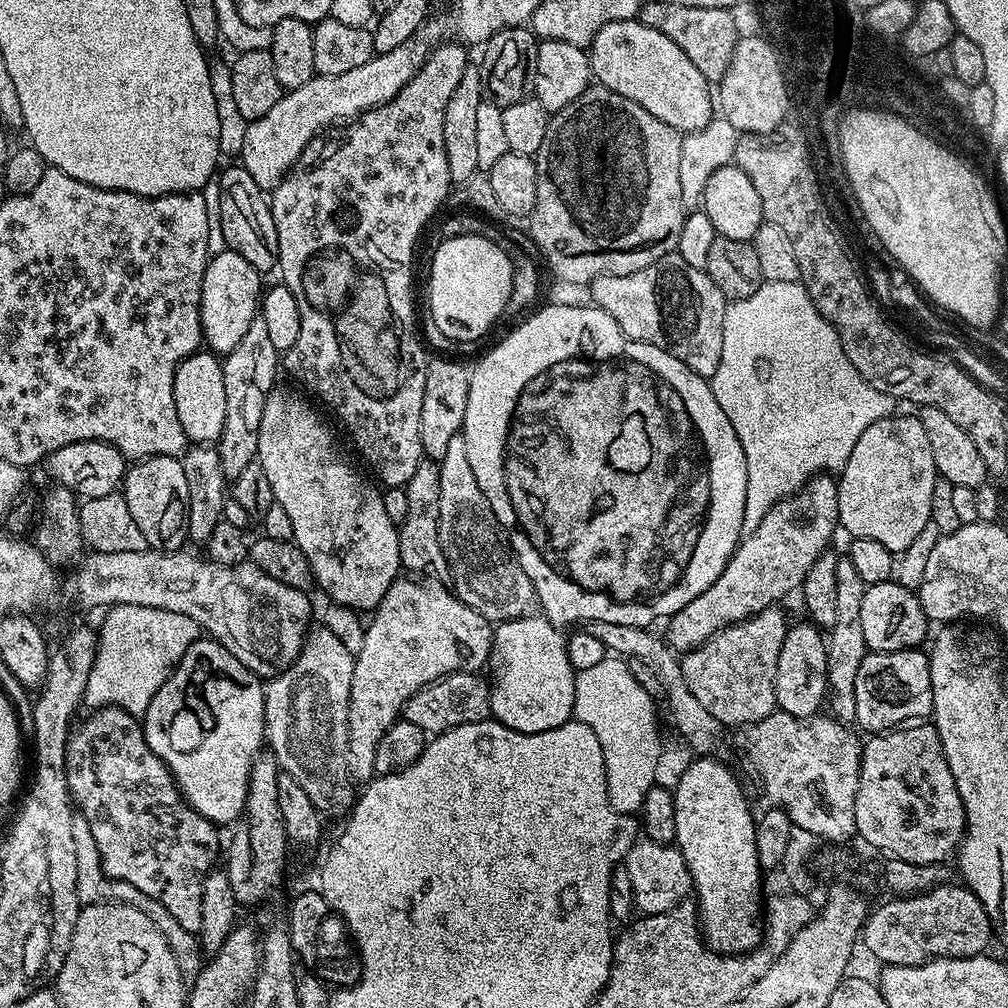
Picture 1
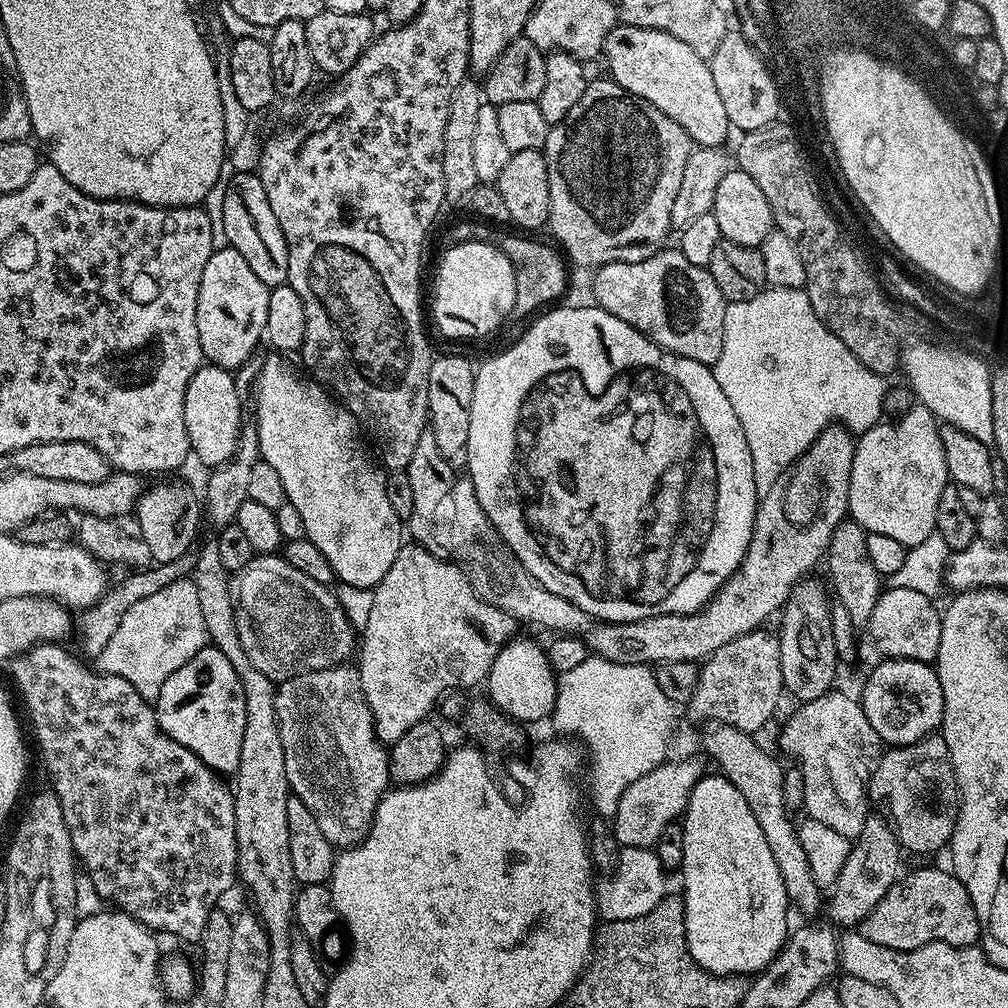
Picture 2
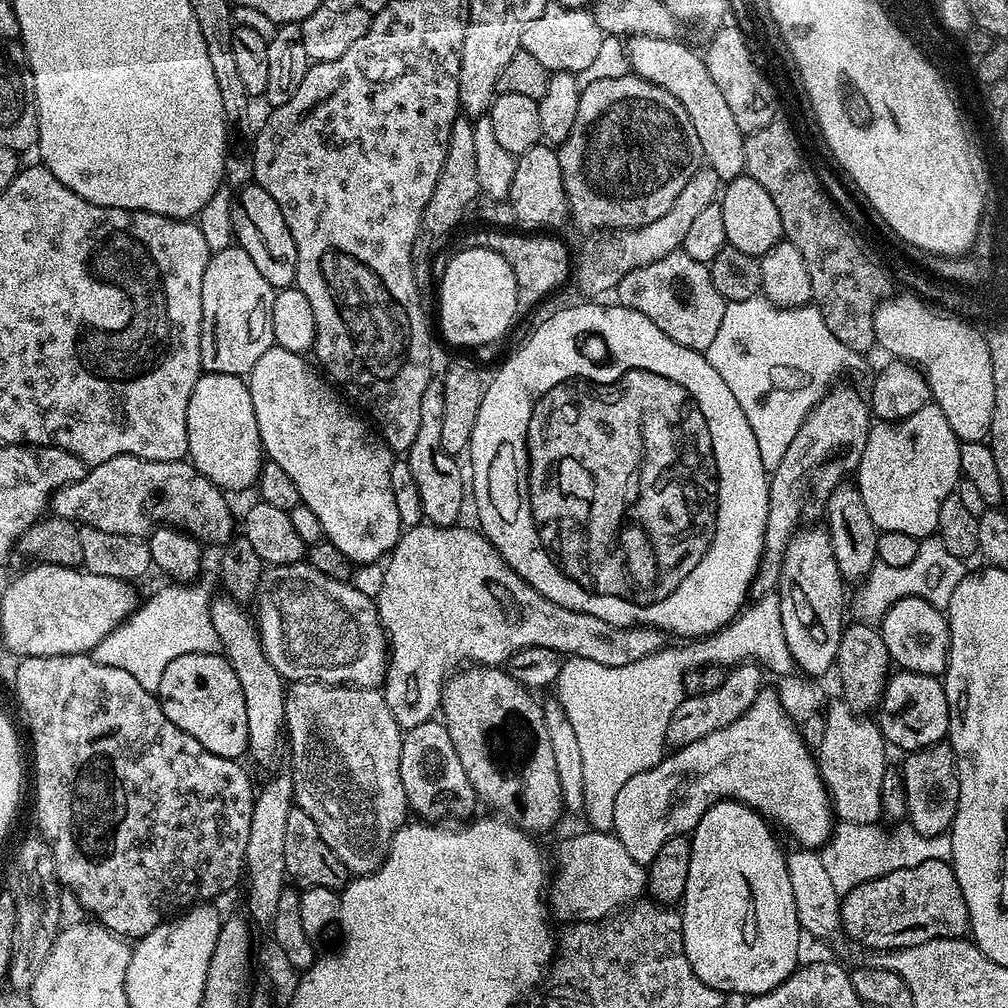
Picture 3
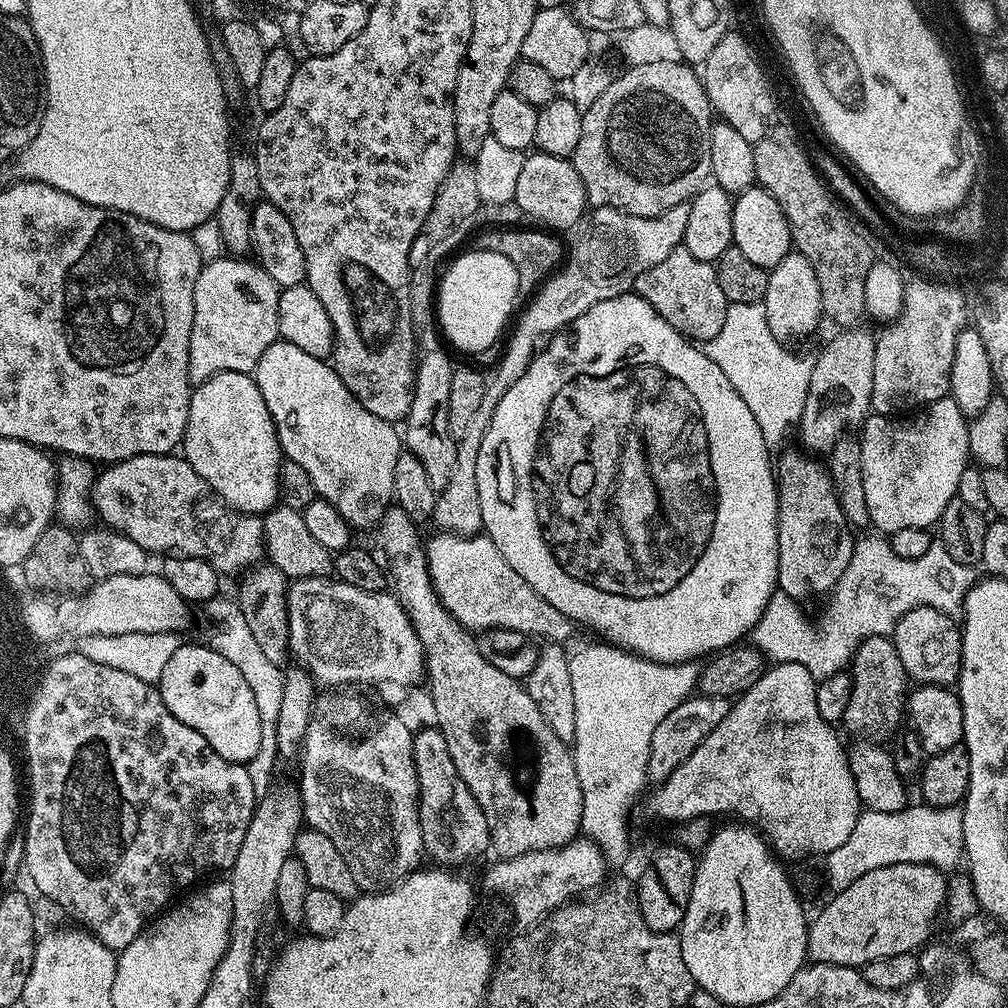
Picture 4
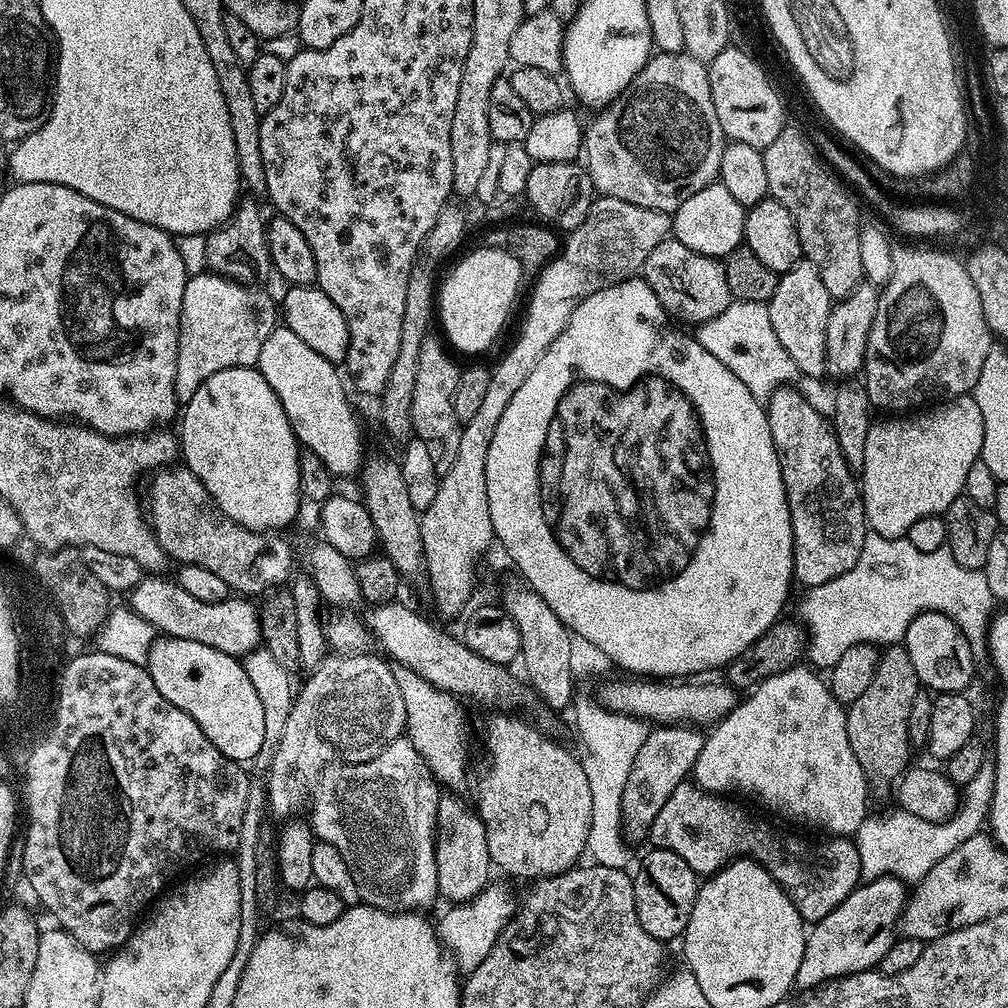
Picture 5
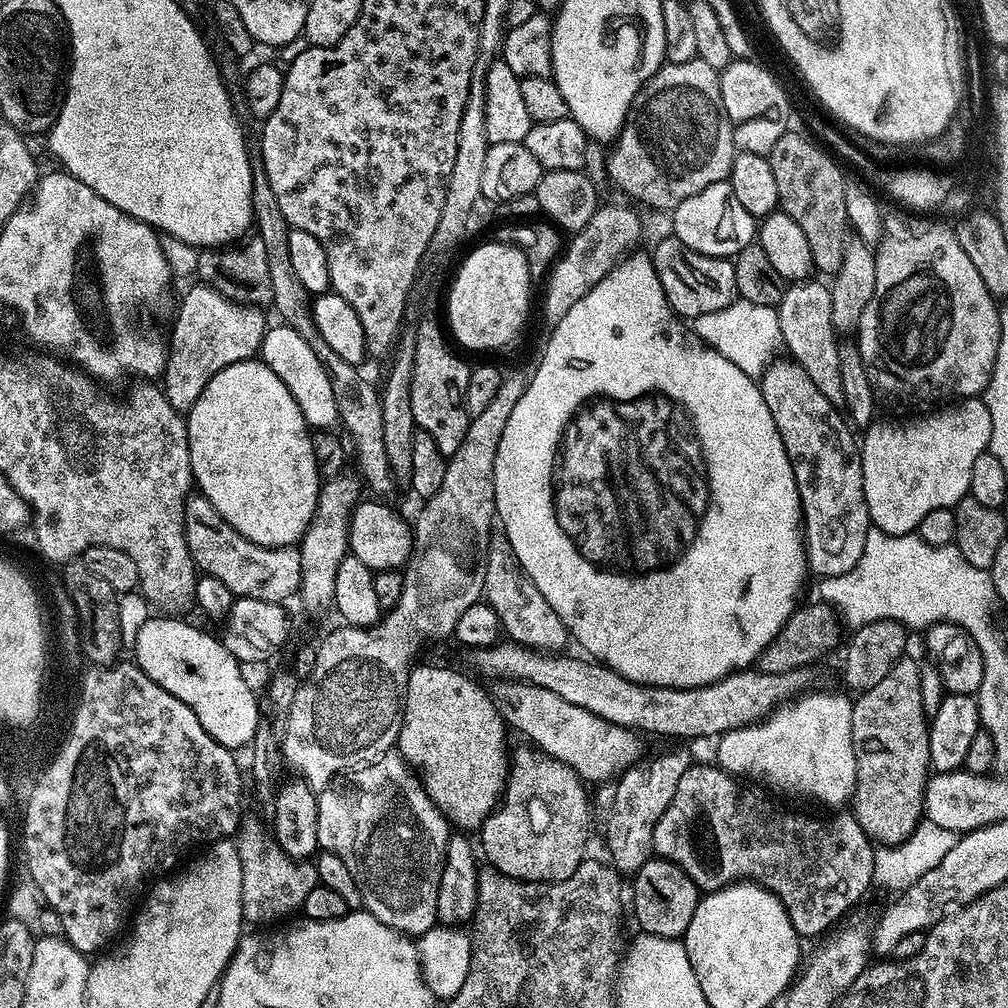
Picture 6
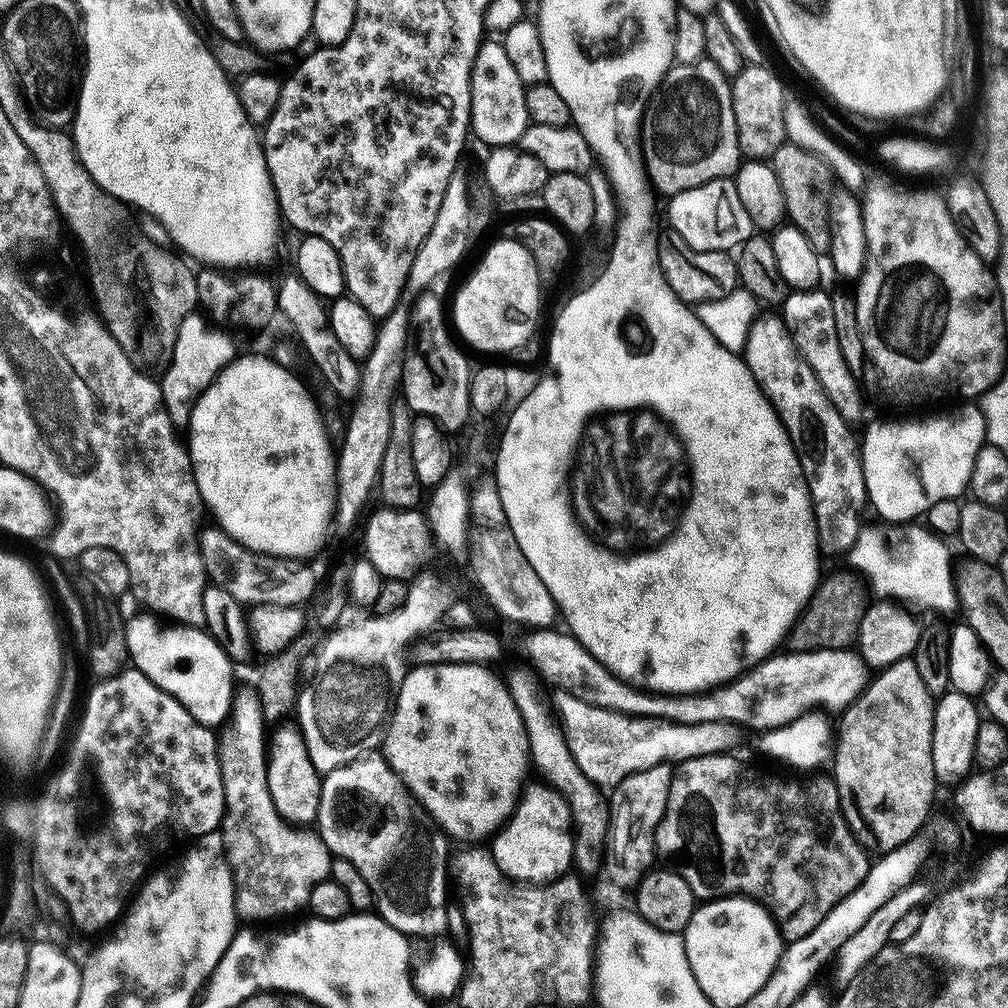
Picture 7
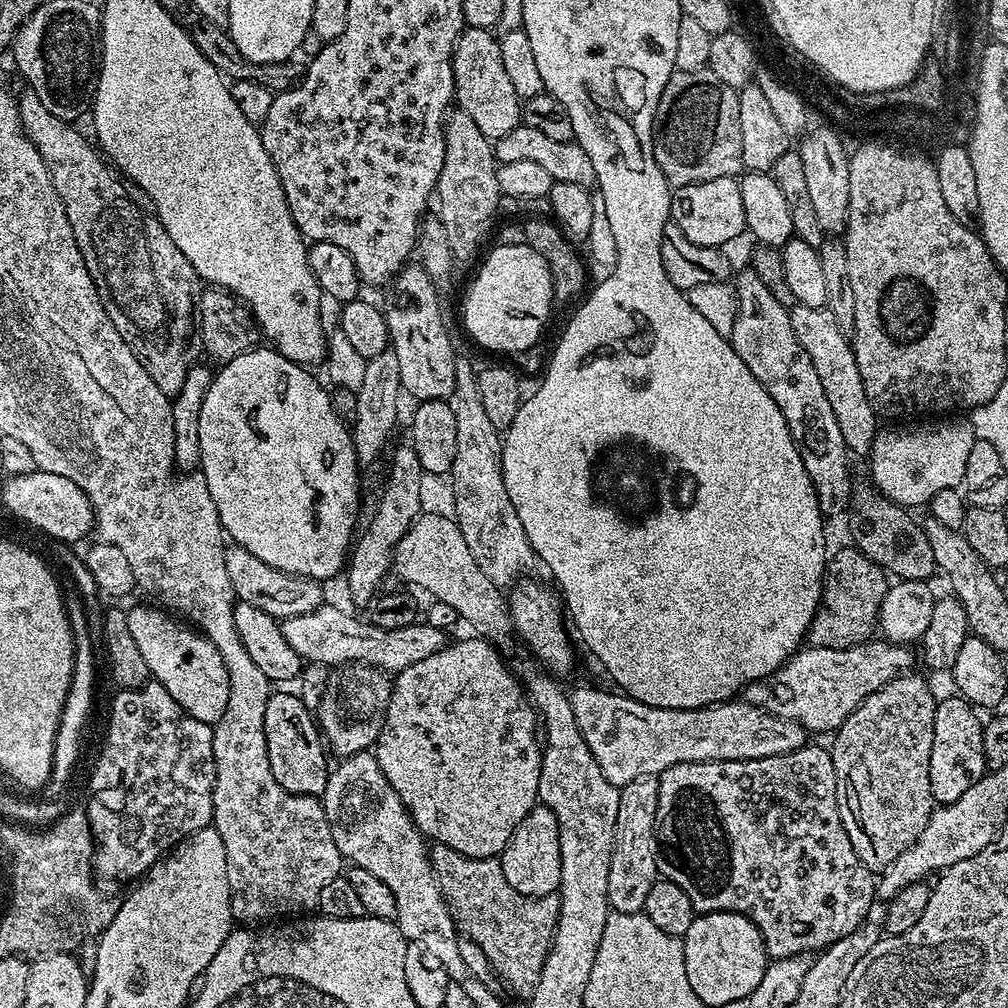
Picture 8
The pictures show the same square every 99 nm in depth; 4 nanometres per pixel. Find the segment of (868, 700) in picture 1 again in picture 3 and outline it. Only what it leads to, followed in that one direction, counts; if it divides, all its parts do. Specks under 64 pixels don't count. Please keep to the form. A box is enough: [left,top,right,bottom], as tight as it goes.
[878,670,948,754]

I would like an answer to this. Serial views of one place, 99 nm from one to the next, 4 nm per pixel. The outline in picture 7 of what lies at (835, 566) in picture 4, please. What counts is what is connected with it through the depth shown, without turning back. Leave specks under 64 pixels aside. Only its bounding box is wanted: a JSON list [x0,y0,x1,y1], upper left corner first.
[742,315,868,557]

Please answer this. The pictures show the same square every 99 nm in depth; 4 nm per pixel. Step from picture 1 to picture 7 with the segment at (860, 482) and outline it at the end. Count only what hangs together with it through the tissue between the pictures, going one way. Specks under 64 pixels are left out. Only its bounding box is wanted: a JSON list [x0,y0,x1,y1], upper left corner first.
[858,406,986,522]

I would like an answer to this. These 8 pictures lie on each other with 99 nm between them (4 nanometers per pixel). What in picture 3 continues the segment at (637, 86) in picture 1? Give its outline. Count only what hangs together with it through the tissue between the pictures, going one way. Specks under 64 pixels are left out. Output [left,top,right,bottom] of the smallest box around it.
[627,36,745,182]

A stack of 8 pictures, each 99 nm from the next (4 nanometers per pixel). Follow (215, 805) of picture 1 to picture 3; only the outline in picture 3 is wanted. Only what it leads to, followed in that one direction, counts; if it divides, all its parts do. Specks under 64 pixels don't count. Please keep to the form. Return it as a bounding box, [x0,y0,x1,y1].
[158,652,247,760]

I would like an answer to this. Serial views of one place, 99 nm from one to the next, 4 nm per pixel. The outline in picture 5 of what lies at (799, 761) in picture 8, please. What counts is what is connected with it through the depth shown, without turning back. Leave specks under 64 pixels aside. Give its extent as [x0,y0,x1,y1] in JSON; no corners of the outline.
[648,782,861,922]

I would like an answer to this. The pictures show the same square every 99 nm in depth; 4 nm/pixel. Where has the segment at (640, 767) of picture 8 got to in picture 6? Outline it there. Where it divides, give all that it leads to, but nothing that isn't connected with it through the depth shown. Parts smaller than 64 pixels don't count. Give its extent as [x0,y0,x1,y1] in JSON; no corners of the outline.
[490,679,641,781]

